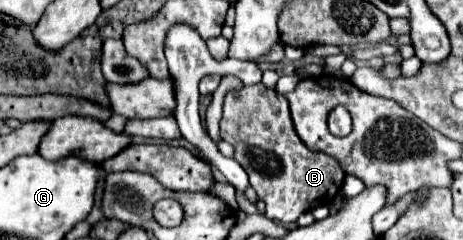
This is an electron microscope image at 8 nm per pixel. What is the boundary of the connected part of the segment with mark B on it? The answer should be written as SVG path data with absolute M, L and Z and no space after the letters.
M261 82L253 86L243 86L241 90L229 92L225 96L223 104L223 118L221 118L221 138L229 142L235 150L233 158L243 166L243 170L249 174L249 184L255 188L257 196L265 200L265 216L279 224L293 224L303 212L311 212L317 206L327 206L333 202L333 198L339 194L343 186L343 170L339 168L339 162L335 158L323 154L323 152L311 152L295 134L295 128L291 124L289 104L287 100L277 94L275 90L265 88Z

